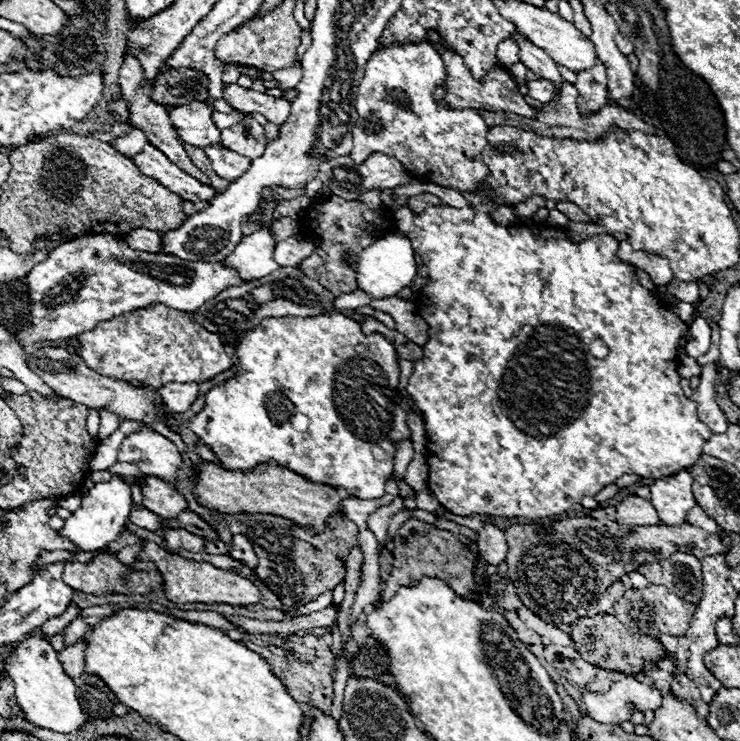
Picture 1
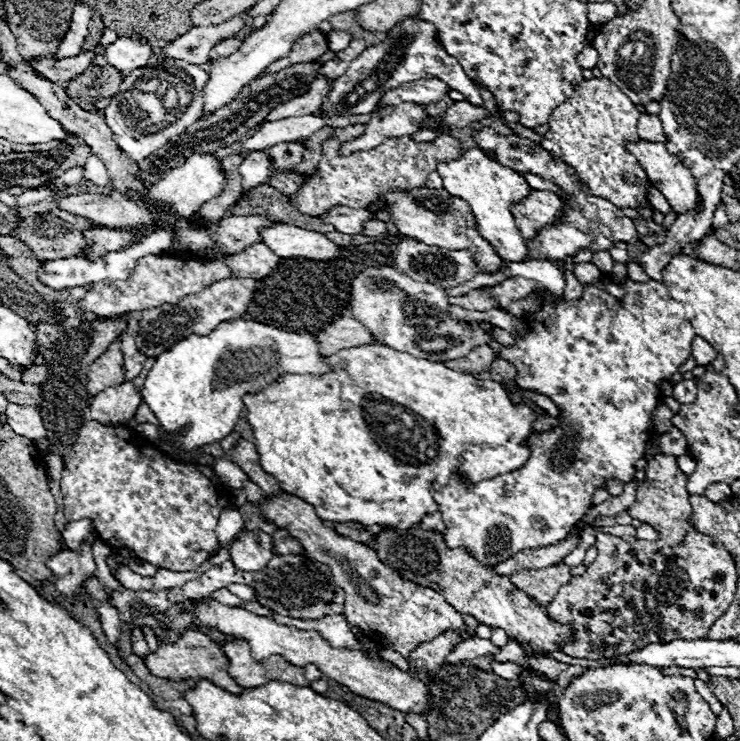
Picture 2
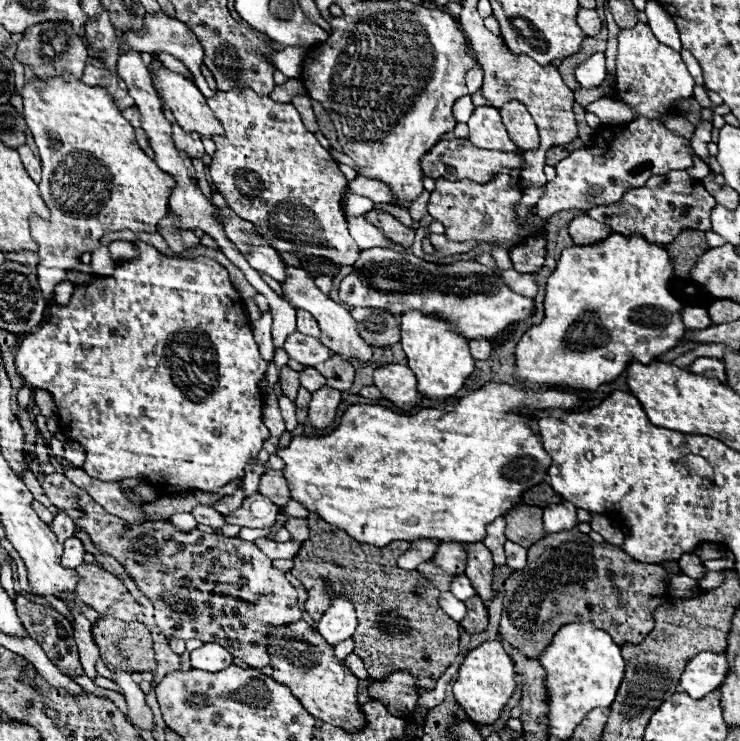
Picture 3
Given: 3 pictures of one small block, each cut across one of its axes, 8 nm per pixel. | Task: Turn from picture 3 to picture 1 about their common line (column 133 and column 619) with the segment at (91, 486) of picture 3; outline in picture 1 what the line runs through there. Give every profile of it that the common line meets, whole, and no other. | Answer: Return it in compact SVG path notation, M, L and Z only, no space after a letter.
M628 496L616 506L616 522L630 526L654 526L660 524L658 514L650 500L640 496Z

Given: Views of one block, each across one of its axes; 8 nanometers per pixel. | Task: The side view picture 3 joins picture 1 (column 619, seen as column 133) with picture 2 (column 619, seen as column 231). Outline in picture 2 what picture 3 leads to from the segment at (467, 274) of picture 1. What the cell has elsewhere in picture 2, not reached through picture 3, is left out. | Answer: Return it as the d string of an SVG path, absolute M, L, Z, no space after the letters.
M602 274L600 280L584 284L582 298L556 300L544 284L524 276L512 276L502 284L488 288L486 296L496 298L500 306L508 306L532 292L540 296L542 304L536 312L520 318L526 320L526 332L522 336L514 336L516 344L512 348L502 346L500 356L514 364L514 382L520 388L544 394L558 406L562 414L558 416L556 428L562 430L532 432L526 438L530 460L514 472L506 472L478 484L470 484L470 480L454 472L448 486L434 492L434 502L438 504L446 526L446 546L464 546L484 566L504 562L522 550L544 548L564 540L570 526L590 510L596 490L606 490L608 480L628 484L634 478L634 466L644 456L646 444L652 438L652 412L662 398L660 382L670 380L672 374L678 372L692 354L692 340L696 338L694 328L684 318L682 304L670 296L662 282L656 280L632 282L626 278L624 282L614 282L608 274Z

